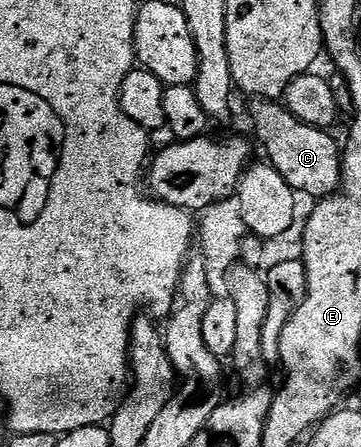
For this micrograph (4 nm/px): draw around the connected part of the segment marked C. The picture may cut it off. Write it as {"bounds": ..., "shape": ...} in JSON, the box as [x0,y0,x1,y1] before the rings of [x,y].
{"bounds":[252,100,342,200],"shape":[[[256,100],[252,106],[255,141],[268,153],[267,161],[286,180],[291,190],[305,190],[317,200],[329,198],[340,189],[342,146],[328,135],[327,129],[299,122],[287,106],[276,100]]]}

